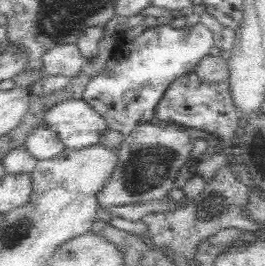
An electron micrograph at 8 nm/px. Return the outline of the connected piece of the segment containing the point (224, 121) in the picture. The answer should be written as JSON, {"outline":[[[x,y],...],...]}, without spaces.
{"outline":[[[190,71],[178,77],[166,91],[156,117],[164,124],[178,124],[184,127],[204,130],[227,144],[237,132],[242,114],[234,105],[229,90],[229,82],[219,84],[206,83],[196,72]]]}

